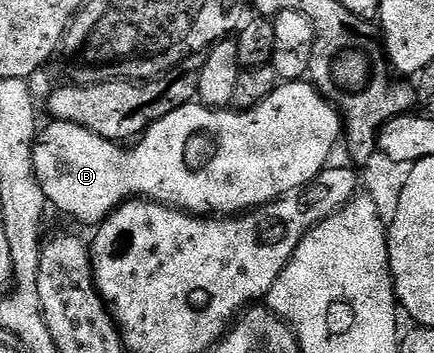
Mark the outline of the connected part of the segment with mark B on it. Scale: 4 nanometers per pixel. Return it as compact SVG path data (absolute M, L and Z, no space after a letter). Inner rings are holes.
M293 80L284 82L277 86L265 100L258 106L254 106L245 112L237 112L228 108L207 108L206 105L193 102L166 114L158 122L154 122L135 141L136 148L132 146L121 146L115 140L107 140L90 130L86 130L77 124L52 120L48 125L39 129L36 145L32 148L34 154L34 174L42 186L42 194L47 198L49 205L60 212L65 212L68 216L73 216L80 224L92 224L99 226L120 207L121 204L133 198L147 198L155 200L158 204L166 204L173 208L181 209L189 214L243 214L255 209L262 208L272 200L280 200L284 196L289 196L292 192L298 192L301 188L308 187L312 179L320 173L323 168L329 167L332 151L336 148L336 143L342 140L342 121L340 113L321 92L304 80Z

